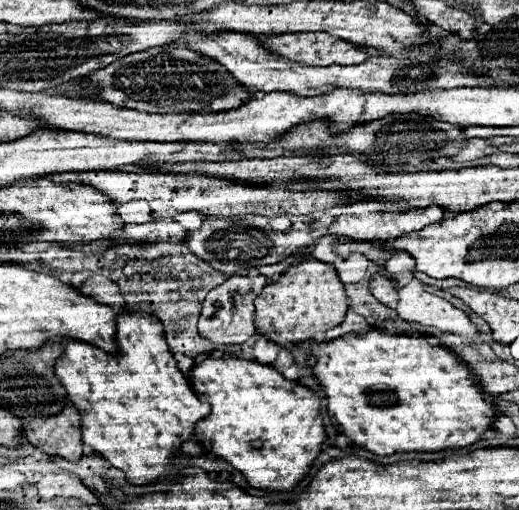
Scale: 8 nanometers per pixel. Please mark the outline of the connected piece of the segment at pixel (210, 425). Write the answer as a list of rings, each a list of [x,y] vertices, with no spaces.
[[[211,355],[197,357],[189,371],[189,379],[193,389],[211,405],[211,413],[195,423],[195,435],[203,437],[203,447],[209,453],[227,459],[237,471],[241,471],[251,487],[289,491],[309,473],[309,467],[319,455],[321,443],[325,441],[325,429],[319,415],[319,395],[297,381],[285,379],[271,365],[231,355],[221,359]]]

